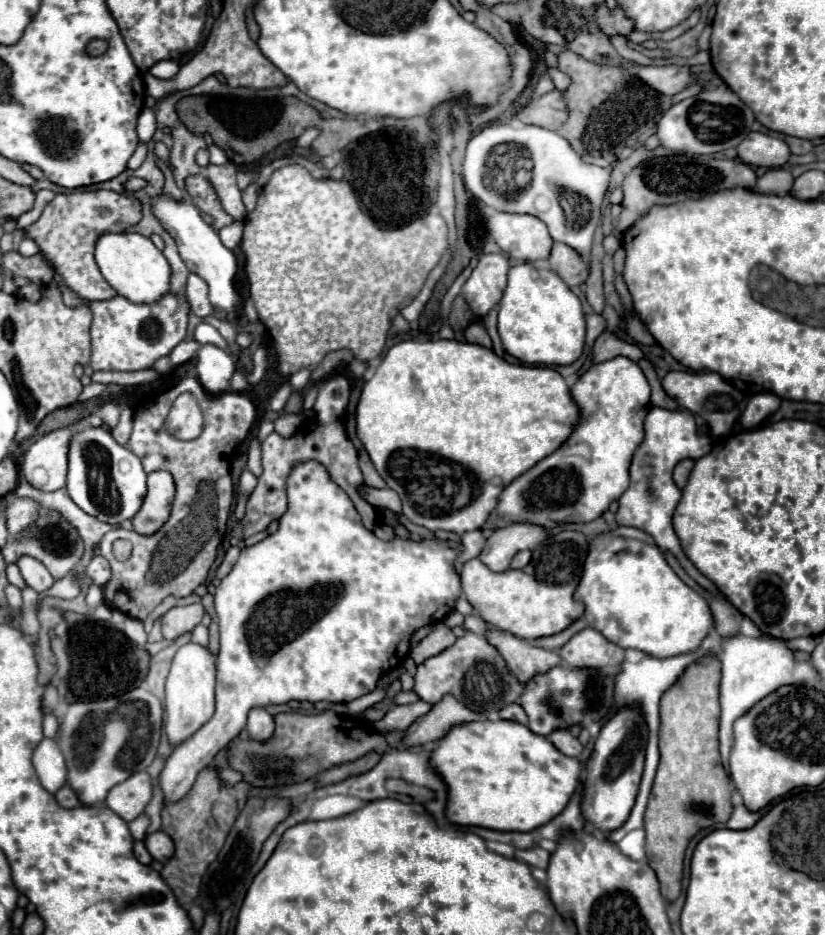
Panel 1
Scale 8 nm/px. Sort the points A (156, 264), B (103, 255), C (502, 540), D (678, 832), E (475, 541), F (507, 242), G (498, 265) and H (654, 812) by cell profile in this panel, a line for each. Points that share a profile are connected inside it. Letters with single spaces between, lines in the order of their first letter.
A B
C
D H
E
F
G

